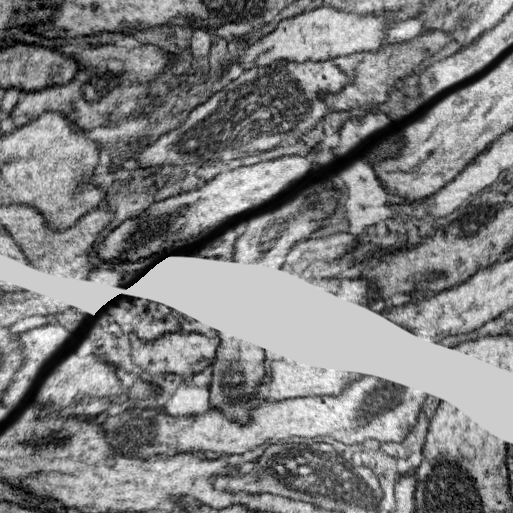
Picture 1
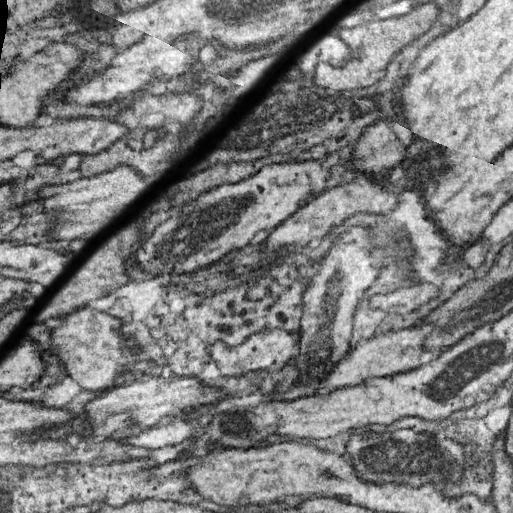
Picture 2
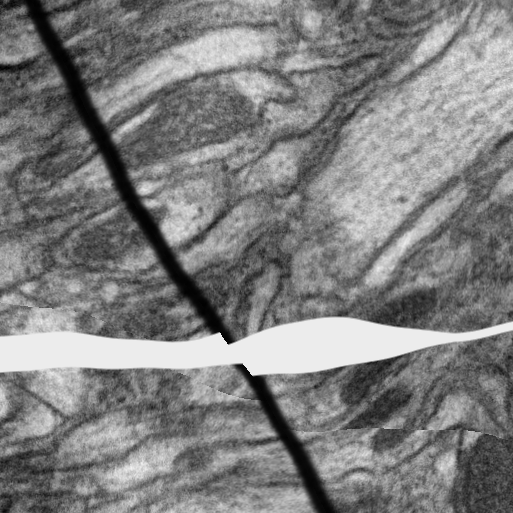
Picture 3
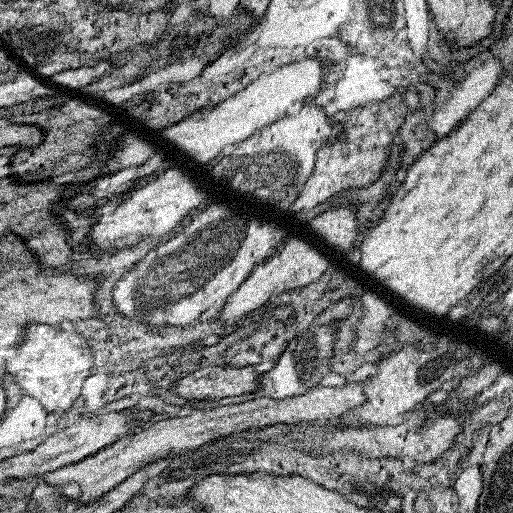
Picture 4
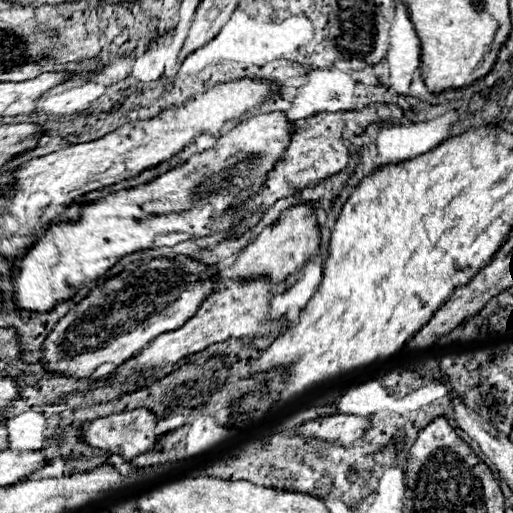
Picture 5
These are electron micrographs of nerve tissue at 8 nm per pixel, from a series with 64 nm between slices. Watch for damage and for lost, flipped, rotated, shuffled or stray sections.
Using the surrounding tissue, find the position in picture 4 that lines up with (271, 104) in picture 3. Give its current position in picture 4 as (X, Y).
(327, 151)

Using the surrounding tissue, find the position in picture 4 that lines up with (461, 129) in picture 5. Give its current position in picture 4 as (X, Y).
(490, 93)

